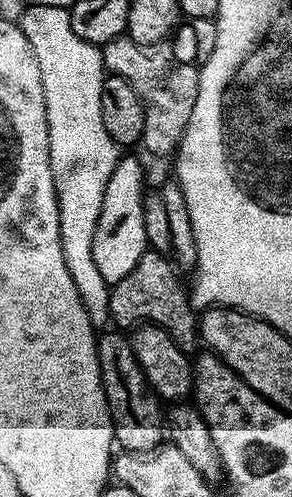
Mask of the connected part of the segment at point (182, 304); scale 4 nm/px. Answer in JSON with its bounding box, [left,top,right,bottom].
[109,250,199,354]

